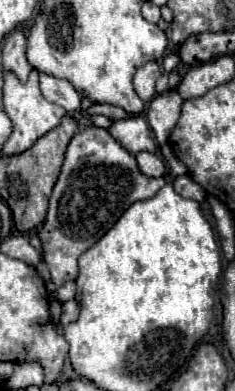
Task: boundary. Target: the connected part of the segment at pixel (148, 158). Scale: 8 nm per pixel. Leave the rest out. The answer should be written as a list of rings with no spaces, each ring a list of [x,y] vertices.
[[[138,153],[136,161],[138,161],[140,171],[148,177],[164,177],[166,175],[166,165],[154,153]]]

